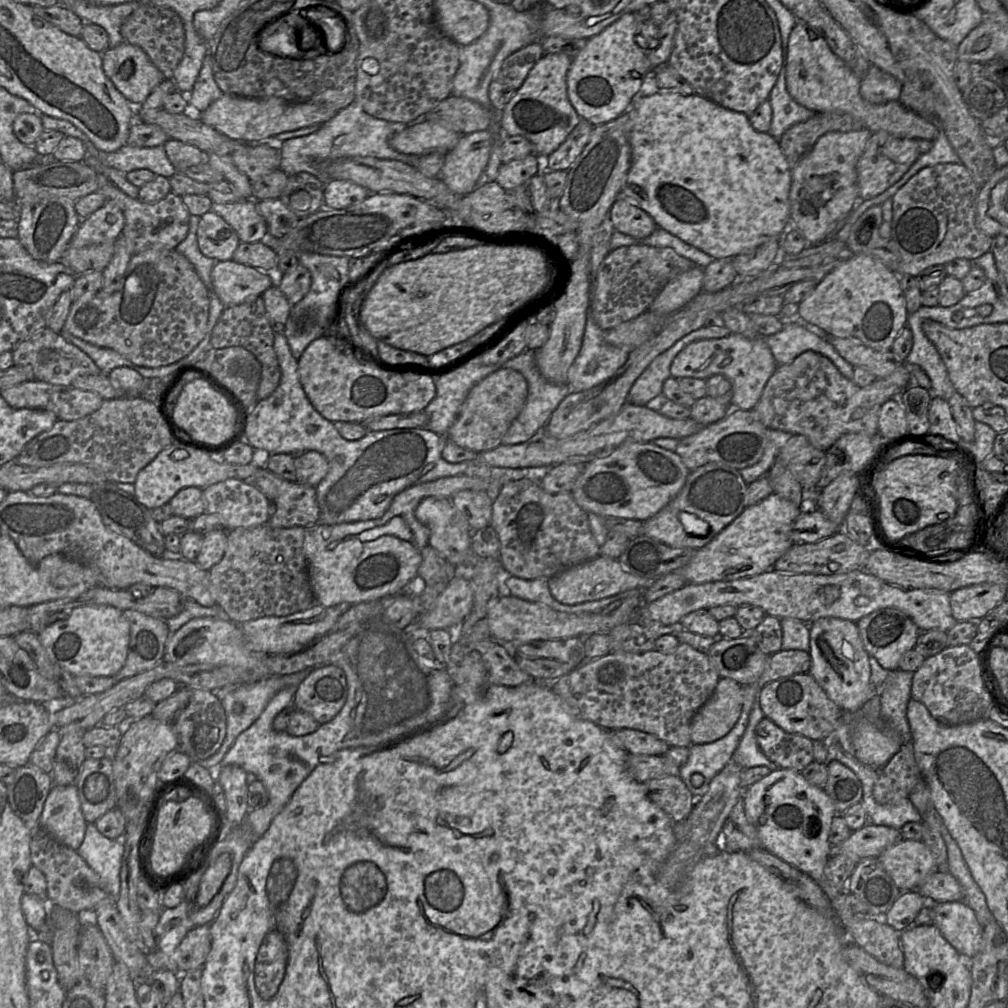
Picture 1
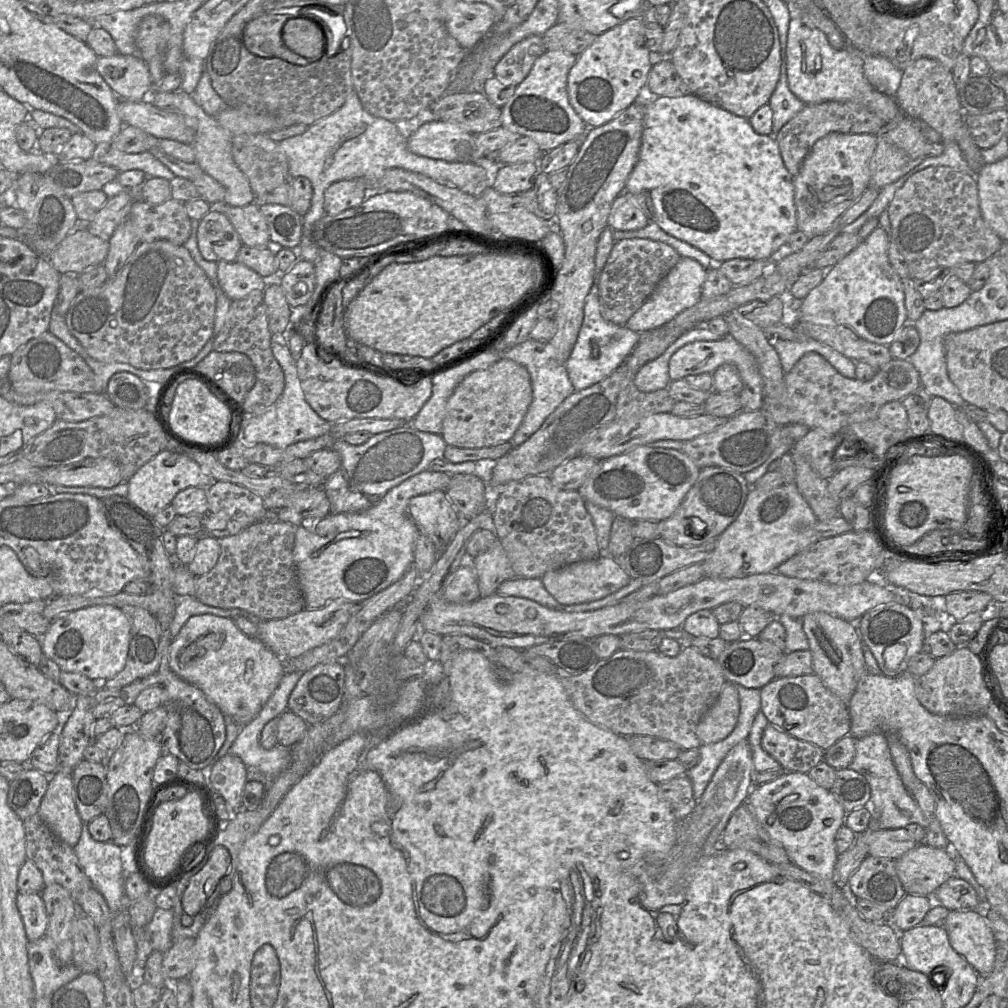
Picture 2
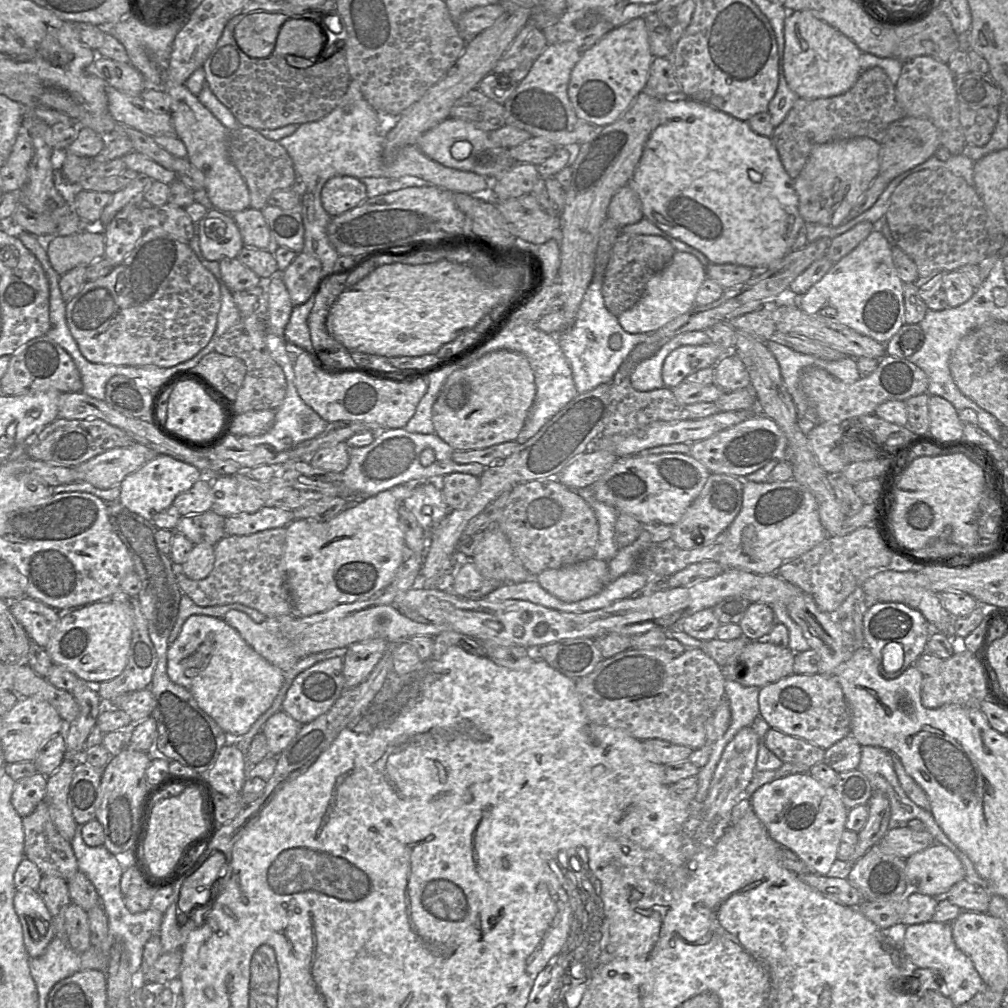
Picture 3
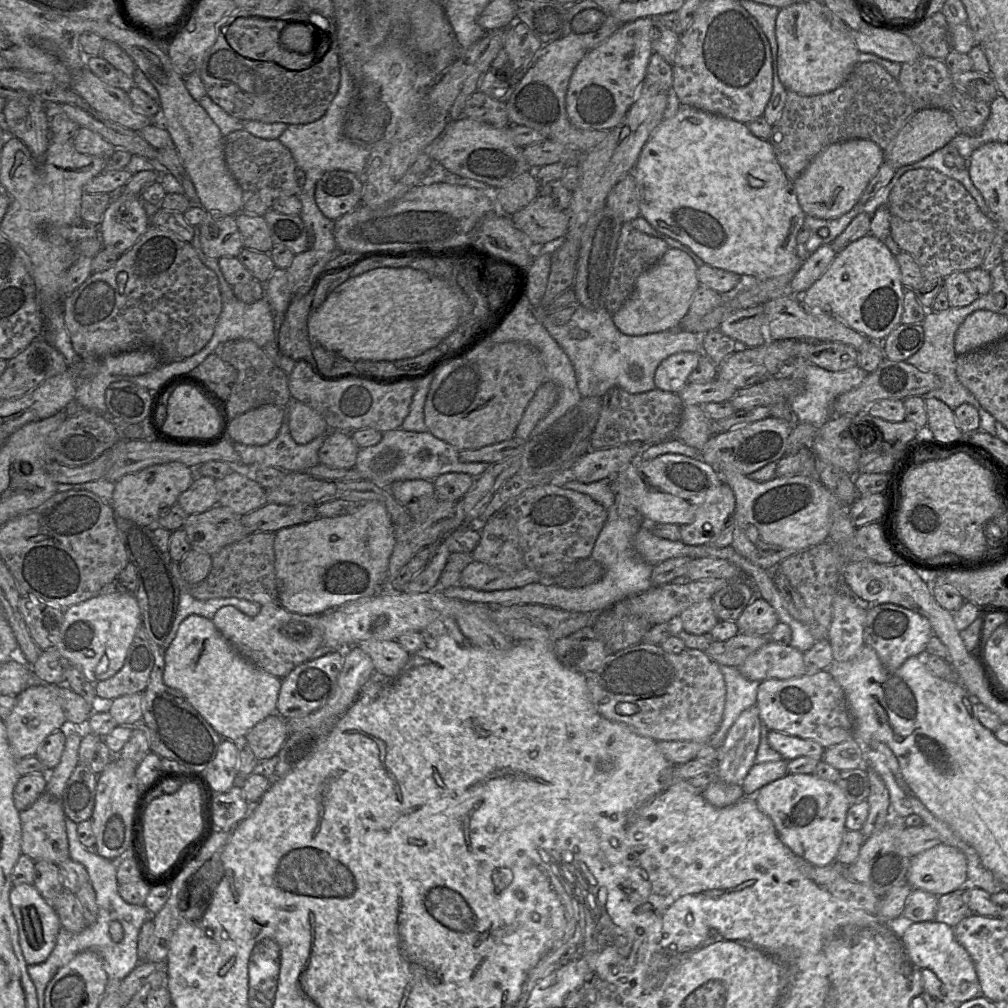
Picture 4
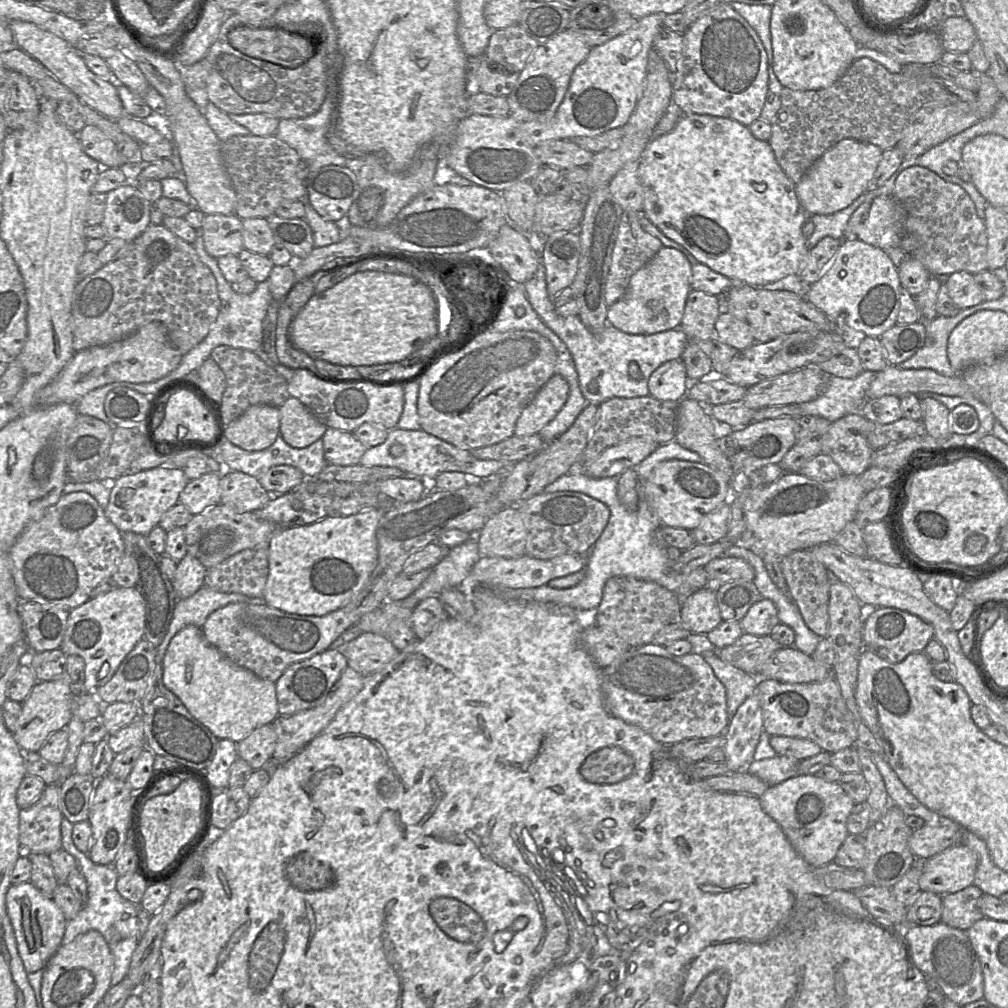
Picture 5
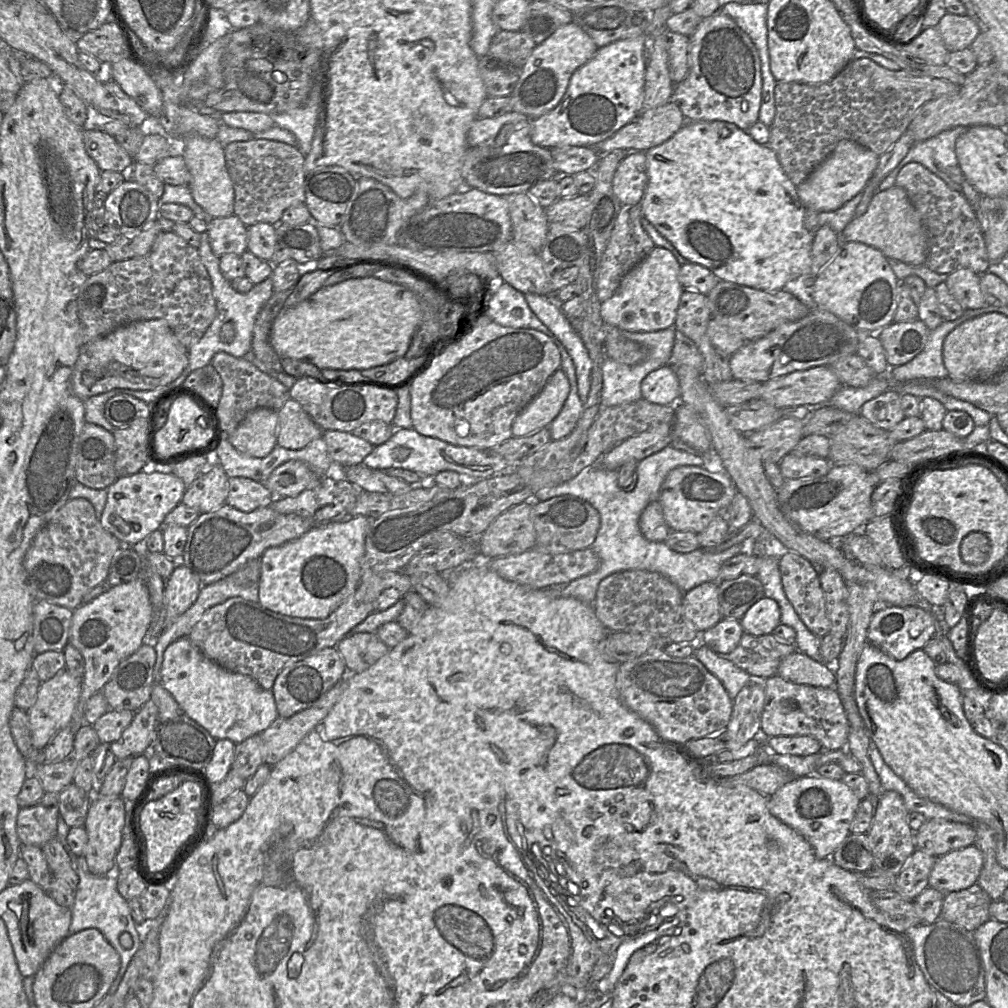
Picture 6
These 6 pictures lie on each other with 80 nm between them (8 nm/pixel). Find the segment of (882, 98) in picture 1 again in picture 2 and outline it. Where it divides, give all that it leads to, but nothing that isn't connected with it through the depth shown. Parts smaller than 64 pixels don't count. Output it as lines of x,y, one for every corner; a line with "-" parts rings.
863,55
863,69
867,80
877,91
895,97
902,70
880,55

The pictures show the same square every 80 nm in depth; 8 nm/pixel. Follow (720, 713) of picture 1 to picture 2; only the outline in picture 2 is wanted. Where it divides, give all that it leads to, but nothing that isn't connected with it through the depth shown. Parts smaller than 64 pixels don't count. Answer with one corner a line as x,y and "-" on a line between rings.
726,681
715,703
696,727
696,735
702,745
726,738
734,729
740,712
737,686

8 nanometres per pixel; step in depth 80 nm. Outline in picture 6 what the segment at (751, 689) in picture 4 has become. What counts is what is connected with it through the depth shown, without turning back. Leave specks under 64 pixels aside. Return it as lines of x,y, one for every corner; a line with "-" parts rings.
705,645
695,648
693,656
721,681
732,700
753,679
746,671

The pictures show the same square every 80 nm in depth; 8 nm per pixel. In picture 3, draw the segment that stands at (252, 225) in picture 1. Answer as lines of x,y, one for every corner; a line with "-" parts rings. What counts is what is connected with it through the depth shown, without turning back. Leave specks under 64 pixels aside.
249,207
230,215
239,229
244,246
273,251
276,245
261,210

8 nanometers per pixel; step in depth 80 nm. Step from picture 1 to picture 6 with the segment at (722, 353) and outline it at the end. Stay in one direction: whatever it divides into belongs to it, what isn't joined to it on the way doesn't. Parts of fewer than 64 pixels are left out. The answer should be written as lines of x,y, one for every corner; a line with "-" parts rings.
662,366
650,372
641,383
642,398
659,405
675,405
680,400
681,389
674,369

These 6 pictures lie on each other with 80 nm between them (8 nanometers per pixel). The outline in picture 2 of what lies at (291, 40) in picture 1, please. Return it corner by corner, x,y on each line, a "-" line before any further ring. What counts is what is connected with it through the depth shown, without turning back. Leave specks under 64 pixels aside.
302,10
301,13
262,14
259,17
252,19
244,28
243,42
245,47
249,52
256,56
263,58
277,57
289,63
300,66
305,66
309,63
321,59
323,56
317,56
315,58
305,58
303,56
300,56
289,50
282,40
282,29
284,24
291,18
300,18
301,16

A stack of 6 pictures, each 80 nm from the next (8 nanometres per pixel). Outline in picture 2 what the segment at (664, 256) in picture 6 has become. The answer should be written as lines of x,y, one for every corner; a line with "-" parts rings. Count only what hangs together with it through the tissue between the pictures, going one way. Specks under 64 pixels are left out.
681,257
677,264
665,275
651,296
625,323
625,327
635,332
655,330
674,319
682,311
691,308
702,298
702,286
707,269
690,257

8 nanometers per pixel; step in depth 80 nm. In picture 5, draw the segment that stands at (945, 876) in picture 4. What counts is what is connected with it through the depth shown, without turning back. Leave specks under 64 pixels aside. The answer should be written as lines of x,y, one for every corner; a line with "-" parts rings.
961,843
951,846
924,861
920,889
942,897
963,890
974,883
977,866
975,851

